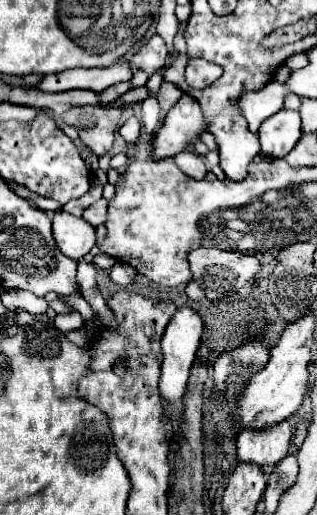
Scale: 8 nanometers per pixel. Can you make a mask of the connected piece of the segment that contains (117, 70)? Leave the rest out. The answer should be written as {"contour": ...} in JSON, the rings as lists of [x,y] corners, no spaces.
{"contour":[[[118,61],[110,67],[98,67],[98,69],[68,69],[64,73],[46,75],[40,85],[36,85],[42,91],[56,93],[56,91],[68,91],[68,89],[90,89],[90,91],[102,91],[106,87],[112,87],[120,81],[132,79],[132,65],[128,61]]]}

